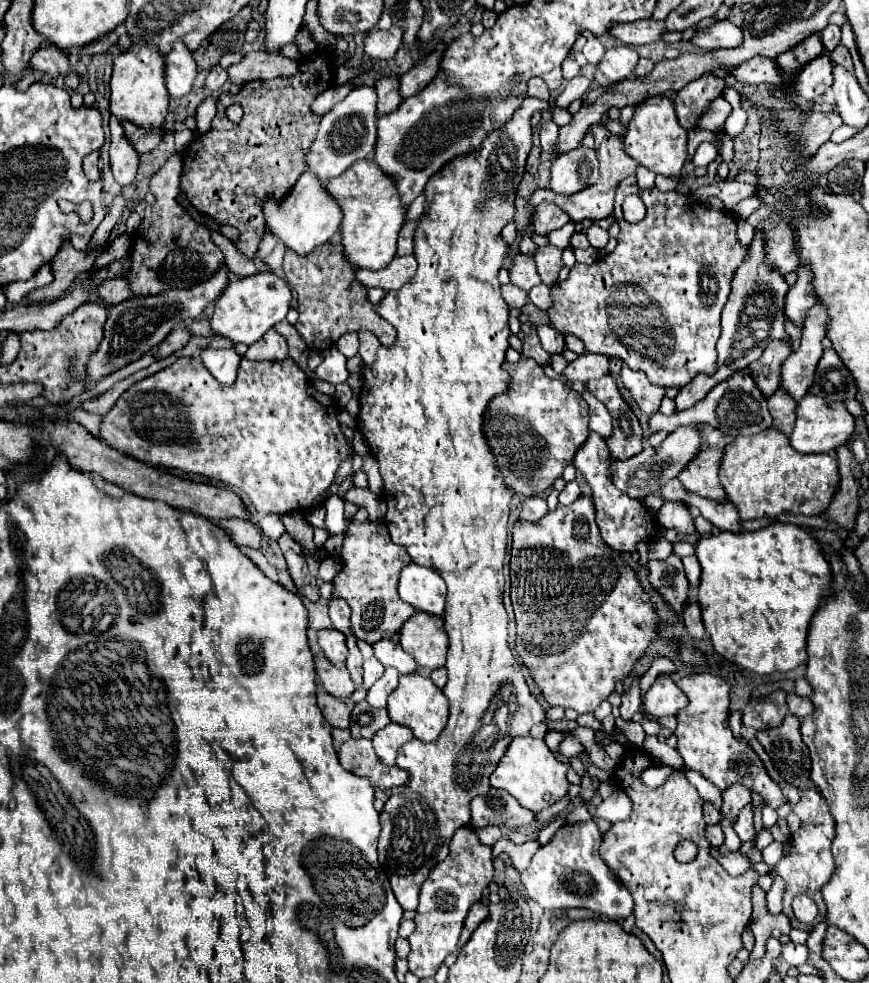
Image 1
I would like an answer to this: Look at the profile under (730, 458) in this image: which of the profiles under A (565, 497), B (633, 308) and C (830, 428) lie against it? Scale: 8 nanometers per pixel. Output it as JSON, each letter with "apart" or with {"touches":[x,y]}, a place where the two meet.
{"A":"apart","B":"apart","C":{"touches":[803,452]}}

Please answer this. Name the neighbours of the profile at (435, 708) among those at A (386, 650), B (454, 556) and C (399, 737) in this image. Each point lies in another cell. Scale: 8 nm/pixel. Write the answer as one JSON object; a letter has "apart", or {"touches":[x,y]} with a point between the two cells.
{"A":{"touches":[408,673]},"B":{"touches":[446,722]},"C":{"touches":[404,725]}}

